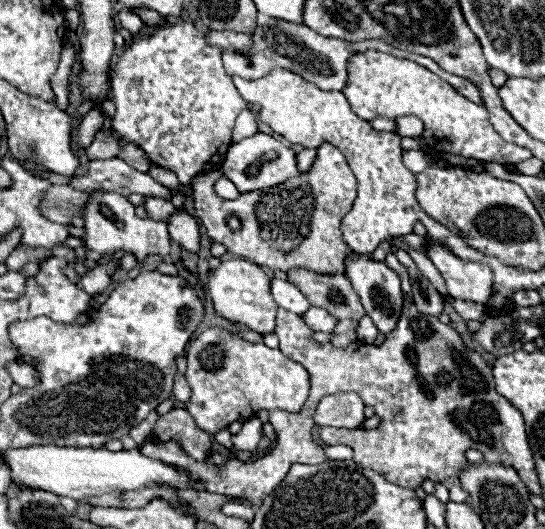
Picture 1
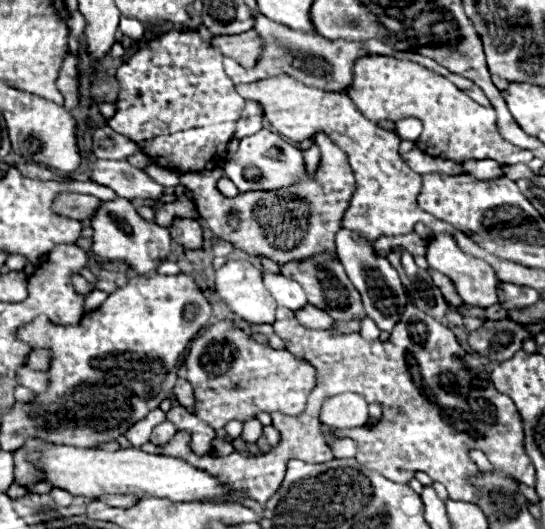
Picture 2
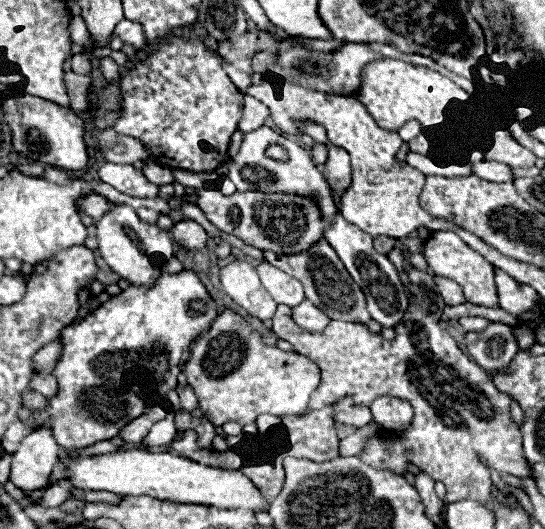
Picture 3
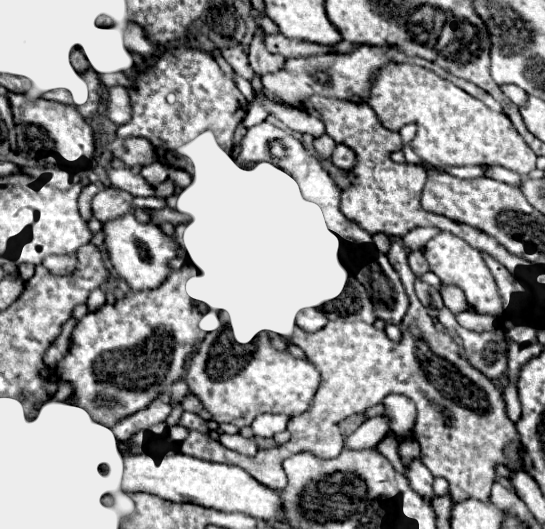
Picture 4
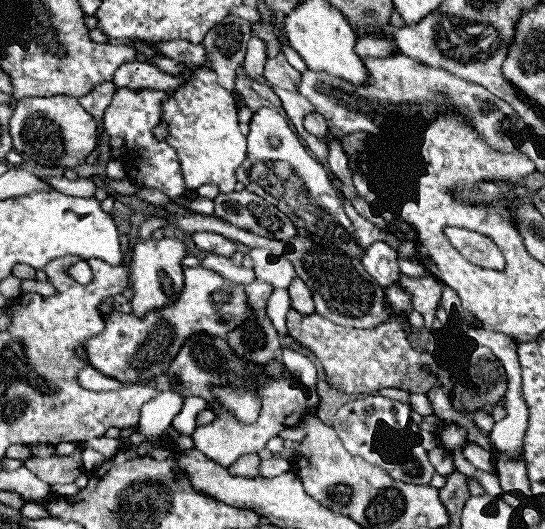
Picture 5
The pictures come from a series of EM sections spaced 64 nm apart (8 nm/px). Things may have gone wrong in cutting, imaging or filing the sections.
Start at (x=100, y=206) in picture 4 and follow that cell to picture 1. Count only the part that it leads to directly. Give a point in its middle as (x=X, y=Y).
(x=61, y=203)

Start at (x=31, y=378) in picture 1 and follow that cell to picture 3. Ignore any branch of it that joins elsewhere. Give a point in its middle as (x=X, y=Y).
(x=45, y=384)

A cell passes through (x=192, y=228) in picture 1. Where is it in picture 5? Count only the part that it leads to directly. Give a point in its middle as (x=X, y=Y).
(x=211, y=243)

